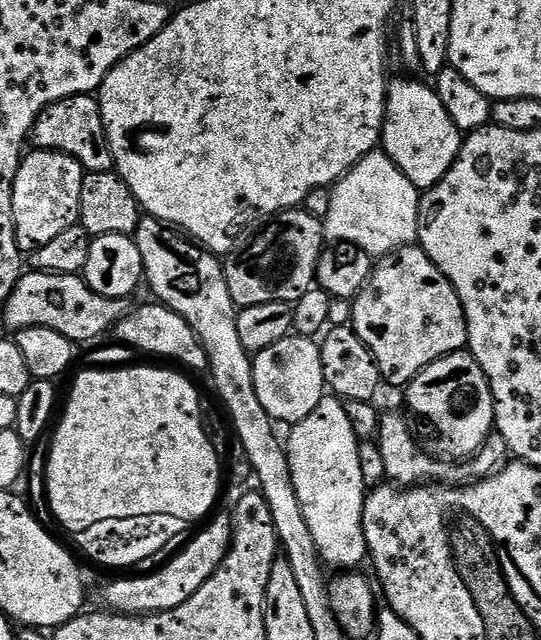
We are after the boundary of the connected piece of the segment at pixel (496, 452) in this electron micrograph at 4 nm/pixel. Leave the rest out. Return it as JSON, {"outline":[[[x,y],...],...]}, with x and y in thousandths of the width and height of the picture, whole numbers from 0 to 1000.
{"outline":[[[719,642],[704,655],[697,667],[693,691],[701,695],[701,708],[708,708],[708,733],[712,747],[721,756],[743,764],[752,761],[776,761],[787,752],[799,752],[808,758],[826,761],[865,761],[895,748],[904,748],[917,736],[928,736],[933,725],[943,722],[941,697],[937,689],[917,673],[904,678],[900,689],[885,700],[872,717],[858,727],[837,727],[845,730],[821,730],[808,717],[799,717],[782,700],[771,694],[756,661],[749,656],[750,644]]]}

